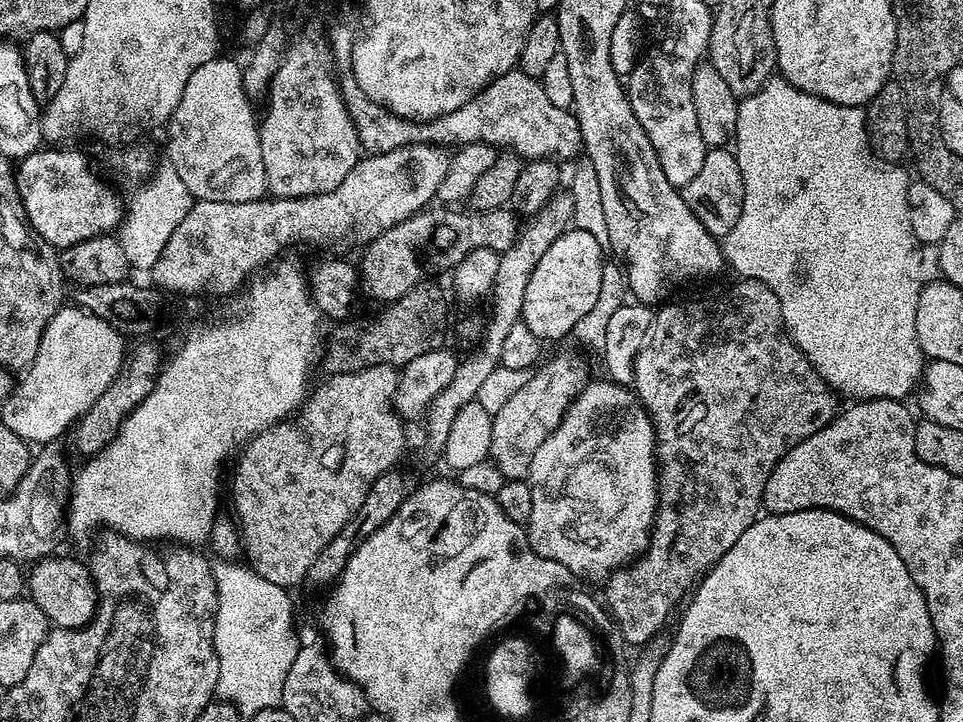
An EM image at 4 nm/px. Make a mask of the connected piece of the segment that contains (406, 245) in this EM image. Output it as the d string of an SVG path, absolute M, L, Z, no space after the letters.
M456 206L436 207L415 212L410 218L390 226L390 230L378 234L378 238L368 241L363 249L364 257L358 260L358 276L374 299L391 302L402 298L402 294L414 286L425 283L429 279L428 272L447 273L455 269L471 248L492 248L502 253L514 245L518 216L507 207L492 212L469 211L468 216L463 216Z

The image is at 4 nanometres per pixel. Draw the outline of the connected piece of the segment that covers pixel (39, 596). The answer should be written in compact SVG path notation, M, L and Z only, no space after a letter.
M59 554L47 555L35 561L26 572L27 595L46 614L49 625L57 628L81 628L92 621L96 612L96 584L92 581L92 570L87 563L71 560Z

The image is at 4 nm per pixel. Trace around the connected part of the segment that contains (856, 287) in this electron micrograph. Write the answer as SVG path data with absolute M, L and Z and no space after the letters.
M773 75L771 80L764 83L764 87L758 89L754 94L743 97L740 100L740 109L738 110L738 122L736 123L736 134L734 137L734 151L736 161L738 162L738 170L742 172L742 186L744 187L744 197L742 198L742 214L738 214L738 222L734 222L734 230L730 230L730 234L726 234L722 238L722 251L730 269L736 268L736 276L745 280L761 280L766 282L766 286L770 286L770 290L774 290L774 295L778 297L780 309L782 310L782 318L784 319L784 329L788 331L788 337L798 346L798 350L812 364L812 369L828 383L829 388L841 397L849 396L847 399L852 402L862 400L898 400L903 401L904 396L908 396L917 391L918 385L924 375L926 367L926 357L920 351L920 343L918 342L918 334L916 333L916 311L918 310L918 298L922 287L922 279L920 280L920 252L921 245L916 243L916 235L910 226L910 206L908 205L908 185L910 176L903 172L903 167L900 166L885 166L881 161L877 160L872 154L872 147L868 145L868 121L866 112L863 107L851 108L850 106L842 106L835 104L829 100L818 98L814 94L806 94L784 79L783 76Z

